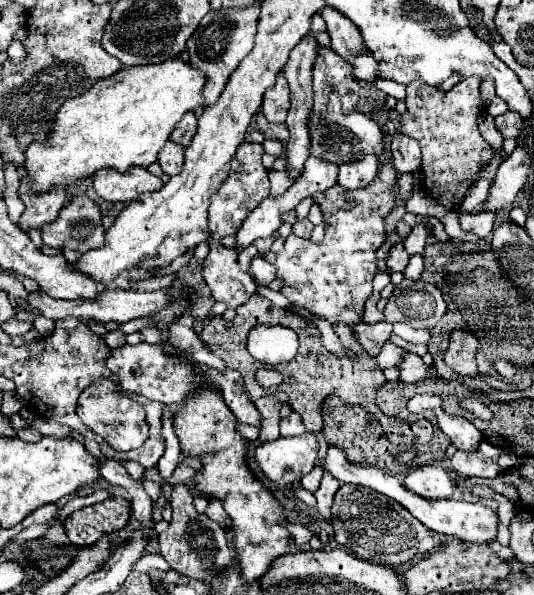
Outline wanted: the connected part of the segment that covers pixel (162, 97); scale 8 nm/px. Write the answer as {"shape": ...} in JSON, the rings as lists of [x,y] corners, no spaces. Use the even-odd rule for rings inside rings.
{"shape":[[[168,59],[158,65],[122,67],[112,77],[98,79],[86,93],[64,101],[64,105],[58,109],[58,117],[54,119],[46,141],[32,143],[24,151],[26,159],[22,163],[22,169],[26,171],[26,177],[32,183],[32,193],[40,195],[48,193],[54,187],[70,187],[82,183],[86,179],[92,179],[92,173],[104,167],[114,167],[120,173],[126,173],[134,165],[148,167],[156,161],[158,151],[164,147],[180,117],[186,111],[196,111],[198,107],[204,107],[202,87],[204,73],[192,69],[188,63],[180,59]]]}

